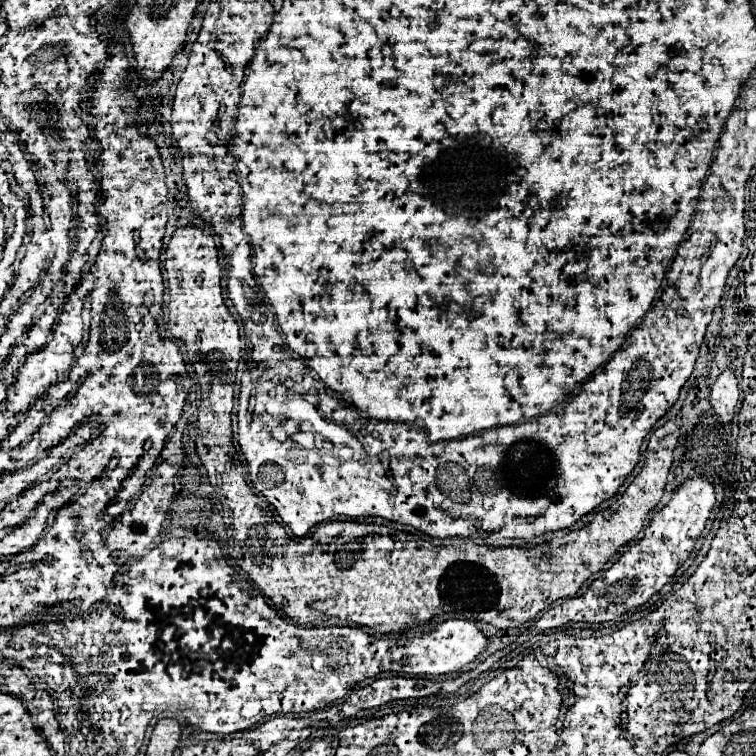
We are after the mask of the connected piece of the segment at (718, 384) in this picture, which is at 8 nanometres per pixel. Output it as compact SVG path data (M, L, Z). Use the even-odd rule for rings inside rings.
M725 369L711 387L711 407L715 413L729 423L735 415L735 405L739 401L739 379L735 377L733 369Z

